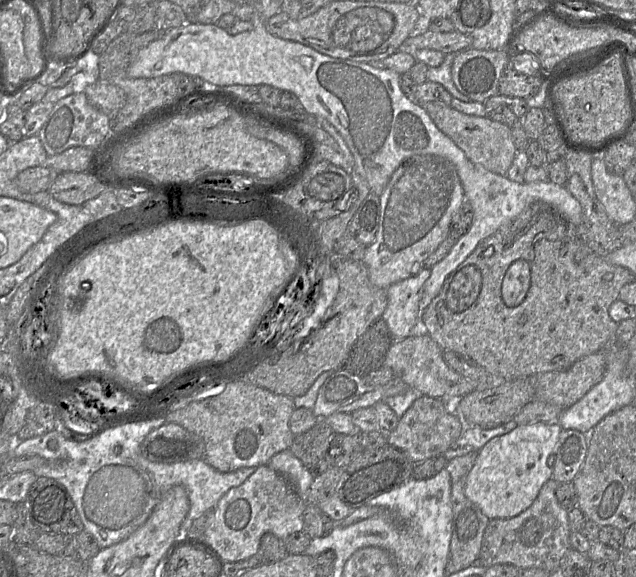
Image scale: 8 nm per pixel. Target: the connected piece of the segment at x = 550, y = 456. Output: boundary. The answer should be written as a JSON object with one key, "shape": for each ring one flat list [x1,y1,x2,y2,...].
{"shape":[[535,423,518,425,509,433,492,438,477,453,465,482,465,496,489,519,509,519,525,511,533,504,544,483,552,478,556,445,561,431,558,423]]}

